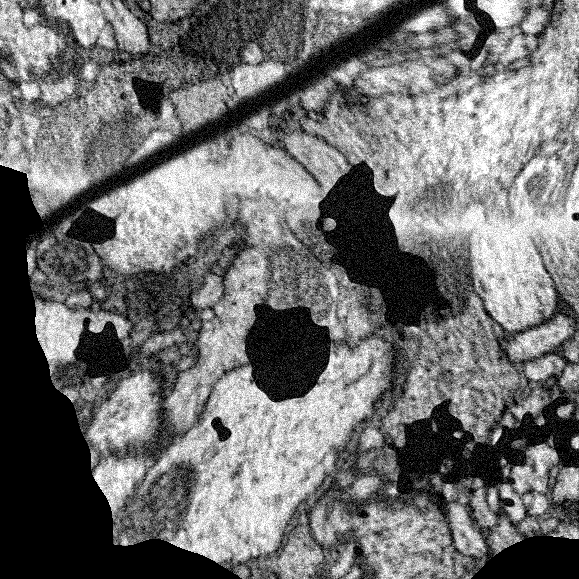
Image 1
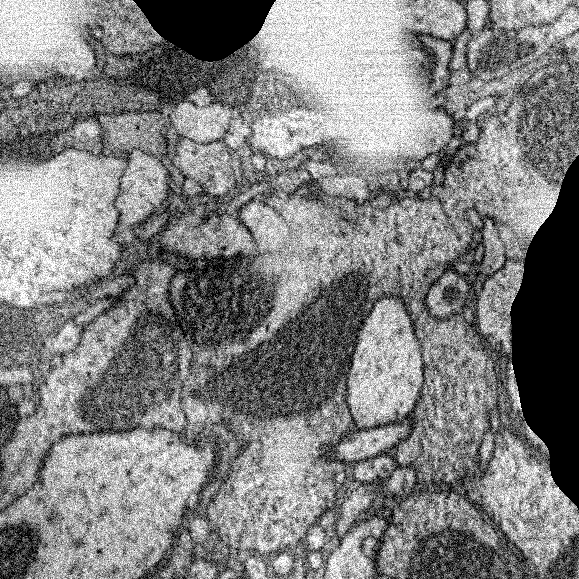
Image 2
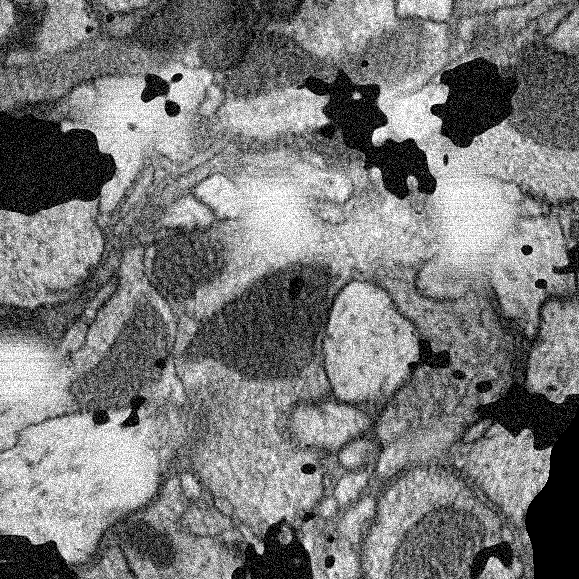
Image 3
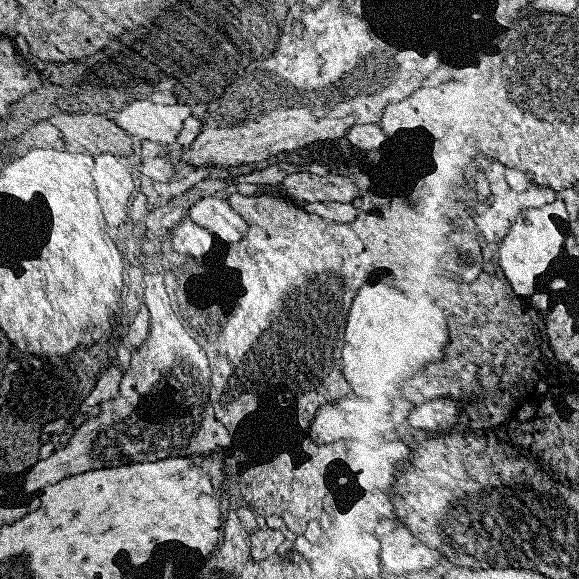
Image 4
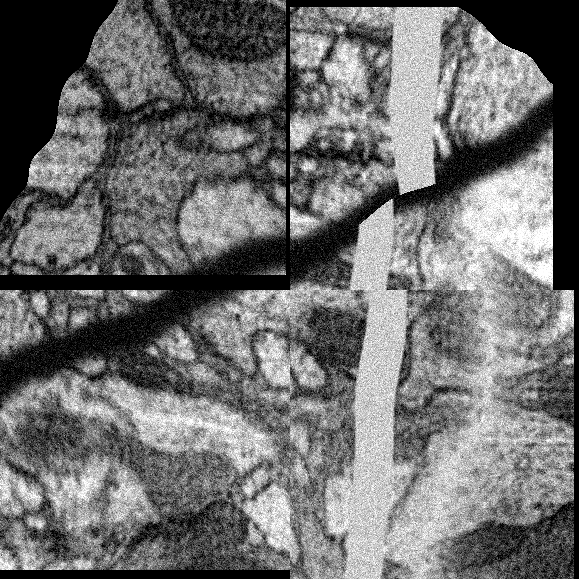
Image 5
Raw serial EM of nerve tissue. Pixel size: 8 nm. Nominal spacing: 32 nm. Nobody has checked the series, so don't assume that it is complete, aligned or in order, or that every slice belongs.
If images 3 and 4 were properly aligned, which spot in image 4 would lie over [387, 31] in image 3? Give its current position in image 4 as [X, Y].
[363, 50]

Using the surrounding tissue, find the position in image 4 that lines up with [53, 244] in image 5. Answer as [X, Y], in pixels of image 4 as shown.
[535, 236]

